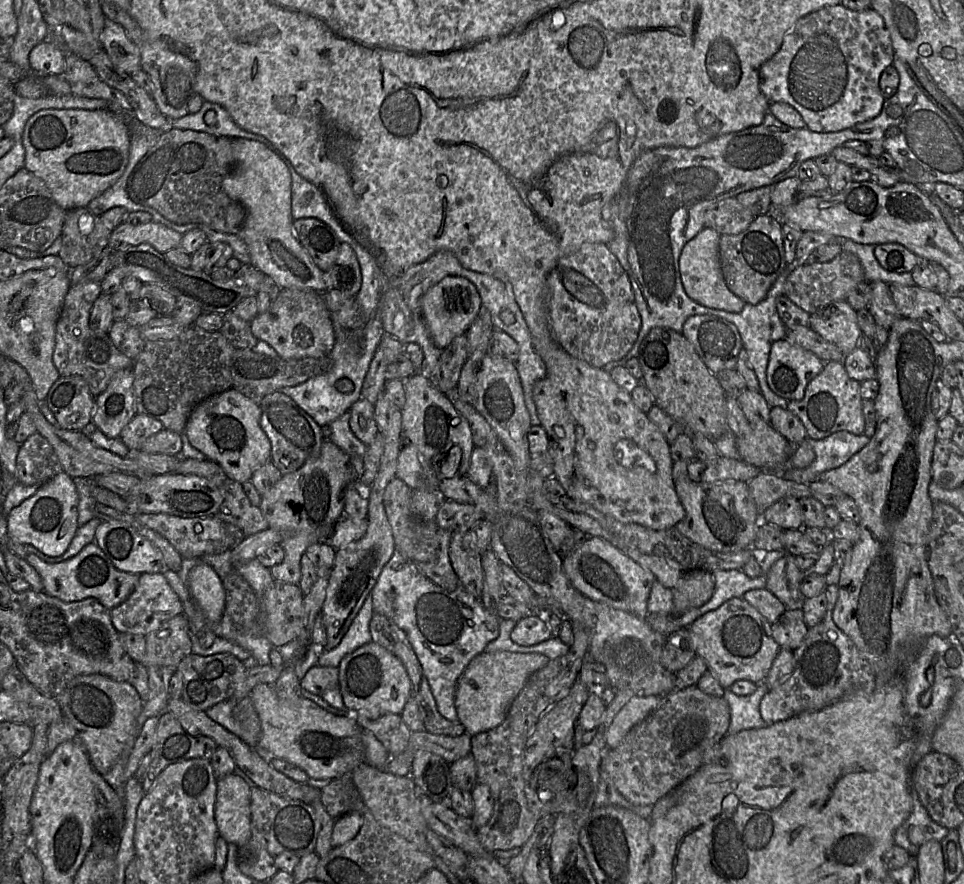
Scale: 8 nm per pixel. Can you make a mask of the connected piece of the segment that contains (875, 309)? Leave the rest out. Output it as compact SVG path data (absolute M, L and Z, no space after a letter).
M870 282L870 300L867 310L872 315L876 325L889 330L899 315L889 291L889 285L884 282Z

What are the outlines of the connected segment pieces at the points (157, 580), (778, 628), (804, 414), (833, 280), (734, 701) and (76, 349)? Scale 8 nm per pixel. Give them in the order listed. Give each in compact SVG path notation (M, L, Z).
M144 573L139 575L138 583L129 597L111 609L114 628L119 633L147 634L157 630L169 619L184 614L184 605L172 589L163 573Z
M786 607L779 618L771 624L774 641L782 648L794 651L805 638L809 627L804 621L800 607Z
M841 361L824 363L822 371L807 385L804 397L800 400L787 400L786 409L803 423L807 437L820 440L837 431L847 431L854 435L864 432L860 383L850 378Z
M841 251L834 259L824 263L795 264L784 285L783 296L812 314L820 307L834 301L846 301L848 294L866 281L858 257Z
M762 681L749 695L736 695L729 688L724 690L723 698L730 709L730 723L727 734L736 734L742 730L765 727L767 724L760 715L759 705L768 690Z
M99 282L71 284L56 323L53 364L60 377L81 376L94 397L105 391L112 377L119 371L132 369L133 360L119 351L107 333L96 333L89 325L90 312L101 294Z

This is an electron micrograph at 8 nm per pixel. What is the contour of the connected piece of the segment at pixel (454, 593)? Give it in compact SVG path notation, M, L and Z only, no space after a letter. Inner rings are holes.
M438 529L439 546L431 562L415 561L395 550L341 642L330 651L322 651L316 666L338 667L344 656L371 642L370 620L373 613L379 613L405 633L427 677L439 713L450 721L458 721L454 702L457 681L469 662L499 636L500 619L459 580L449 558L451 536L452 531Z

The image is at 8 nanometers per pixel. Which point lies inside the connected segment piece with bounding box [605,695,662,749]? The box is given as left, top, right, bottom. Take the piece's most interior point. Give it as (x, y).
(637, 708)

